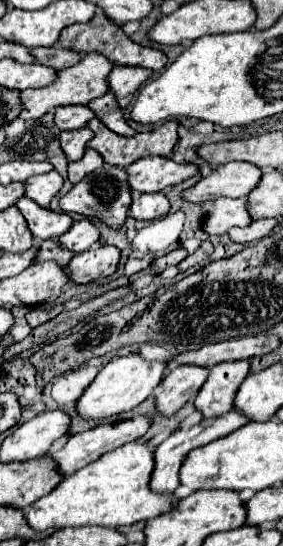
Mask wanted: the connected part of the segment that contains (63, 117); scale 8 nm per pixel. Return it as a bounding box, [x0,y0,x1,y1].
[54,105,94,131]

